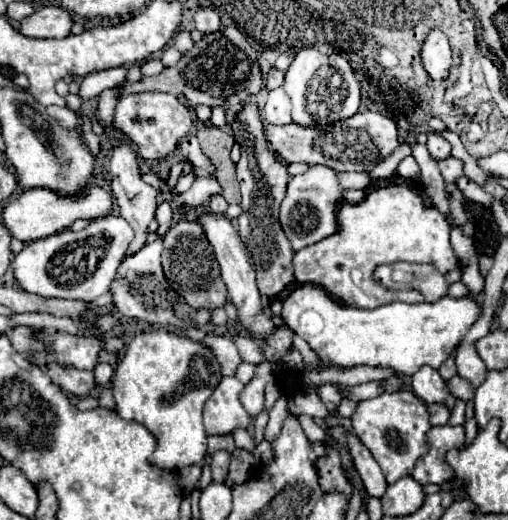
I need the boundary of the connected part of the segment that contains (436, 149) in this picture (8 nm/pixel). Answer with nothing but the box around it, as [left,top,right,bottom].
[426,133,450,161]

